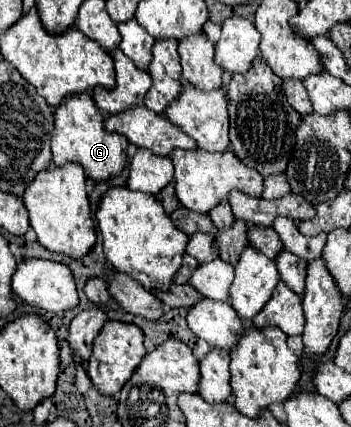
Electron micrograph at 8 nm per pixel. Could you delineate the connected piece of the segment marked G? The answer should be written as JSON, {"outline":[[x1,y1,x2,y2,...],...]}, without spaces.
{"outline":[[89,92,71,94,55,108,55,128,51,134,53,164,61,166,65,162,77,162,85,168,85,174,93,180,107,180,123,170,127,158,127,138,117,132,107,132,103,128,103,116,95,108,93,96]]}

